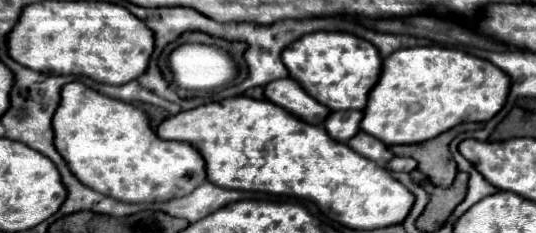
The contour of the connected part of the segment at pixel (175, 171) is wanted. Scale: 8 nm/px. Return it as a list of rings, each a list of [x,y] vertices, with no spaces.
[[[81,82],[63,86],[53,128],[55,146],[71,172],[85,186],[115,200],[165,202],[191,194],[207,178],[205,160],[193,144],[161,140],[141,108],[99,94]]]

